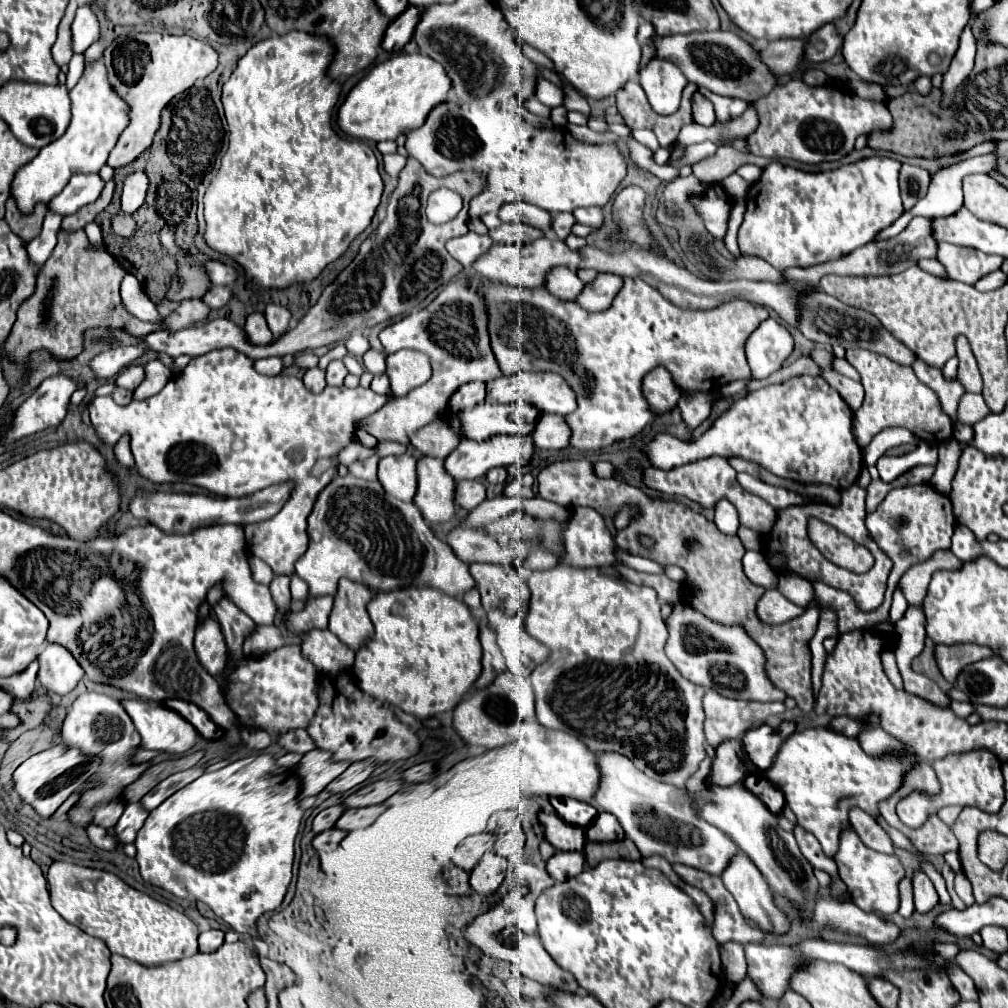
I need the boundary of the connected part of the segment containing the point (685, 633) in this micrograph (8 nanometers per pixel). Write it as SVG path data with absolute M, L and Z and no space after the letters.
M682 603L674 607L666 625L670 637L666 641L664 651L668 659L678 667L678 671L692 683L714 687L724 697L746 695L748 701L760 703L786 699L786 693L774 687L766 677L766 659L762 649L746 635L746 631L740 625L720 625Z

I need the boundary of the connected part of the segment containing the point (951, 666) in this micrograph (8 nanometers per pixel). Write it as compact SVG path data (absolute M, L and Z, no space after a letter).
M964 643L964 645L936 645L934 649L934 657L936 657L936 665L940 669L940 673L944 675L944 679L948 683L954 683L958 673L970 665L976 663L984 657L990 657L992 651L988 647L980 647L980 645L972 645L972 643Z

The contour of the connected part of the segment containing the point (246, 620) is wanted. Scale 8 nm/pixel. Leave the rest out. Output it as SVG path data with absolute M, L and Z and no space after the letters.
M222 597L213 607L216 613L230 651L230 657L242 657L242 641L244 635L248 635L254 629L254 621L244 613L238 611L238 607L230 607L231 601L227 597Z

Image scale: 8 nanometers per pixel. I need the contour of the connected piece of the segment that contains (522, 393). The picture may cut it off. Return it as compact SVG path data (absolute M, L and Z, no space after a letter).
M520 371L512 377L498 377L490 383L486 383L486 401L492 403L518 403L518 399L530 403L540 413L554 413L554 415L568 415L576 409L574 391L566 385L566 381L560 375L554 373L536 373L536 371Z

